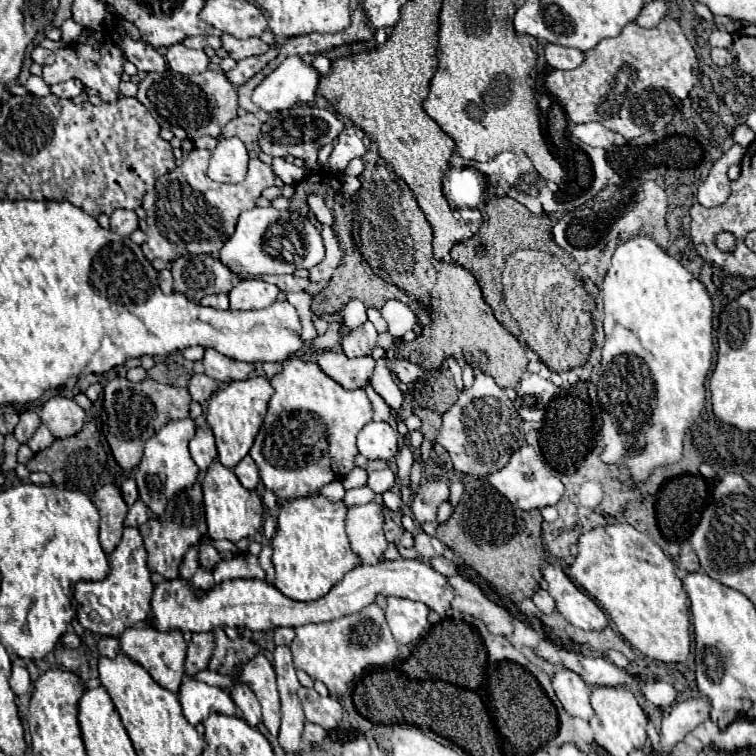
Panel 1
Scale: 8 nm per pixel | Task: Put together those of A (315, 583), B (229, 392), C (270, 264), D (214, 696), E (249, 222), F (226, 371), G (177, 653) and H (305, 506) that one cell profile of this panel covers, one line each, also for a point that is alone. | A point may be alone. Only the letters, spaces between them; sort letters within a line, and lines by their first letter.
A H
B
C E
D
F
G

